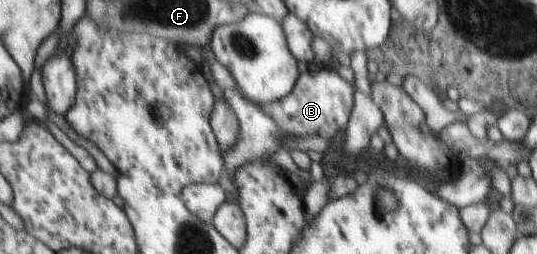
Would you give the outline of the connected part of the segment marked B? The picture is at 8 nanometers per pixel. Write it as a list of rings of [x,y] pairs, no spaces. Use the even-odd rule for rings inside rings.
[[[319,70],[315,74],[301,74],[292,93],[275,103],[263,105],[265,114],[275,120],[275,124],[289,134],[297,137],[321,136],[334,138],[339,130],[344,130],[354,104],[355,85],[339,75],[335,70]]]

